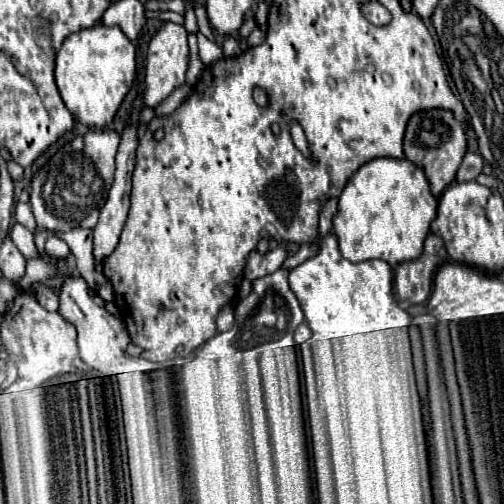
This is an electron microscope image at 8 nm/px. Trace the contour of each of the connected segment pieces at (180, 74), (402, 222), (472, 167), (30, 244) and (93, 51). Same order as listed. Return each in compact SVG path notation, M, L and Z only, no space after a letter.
M164 23L160 31L152 37L150 47L148 47L148 57L146 57L146 95L144 103L146 107L156 107L160 101L164 101L176 87L184 83L188 67L188 41L186 41L186 29L184 25L176 23Z
M382 157L362 165L362 169L358 169L358 173L346 183L346 189L338 197L338 213L332 219L332 233L338 239L344 259L352 263L382 259L390 267L396 267L402 261L418 259L422 255L422 245L430 231L430 221L436 217L436 207L438 201L432 197L430 185L420 167L416 167L408 159Z
M468 151L462 159L462 165L460 165L458 173L456 173L456 181L474 181L480 175L482 165L484 165L482 157L478 153Z
M14 223L14 225L12 225L10 239L14 241L14 245L20 249L20 253L22 253L26 259L40 257L38 249L36 249L36 245L34 245L34 233L32 233L32 231L28 231L24 225Z
M102 23L72 33L64 39L56 53L54 79L62 101L76 121L88 127L108 125L120 103L124 101L136 73L136 49L130 39L118 27L106 27Z

